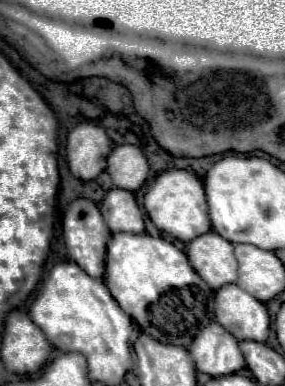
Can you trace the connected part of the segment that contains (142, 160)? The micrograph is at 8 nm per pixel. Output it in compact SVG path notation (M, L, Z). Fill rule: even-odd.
M120 144L112 148L106 170L116 188L134 192L144 184L148 176L148 160L138 146Z

